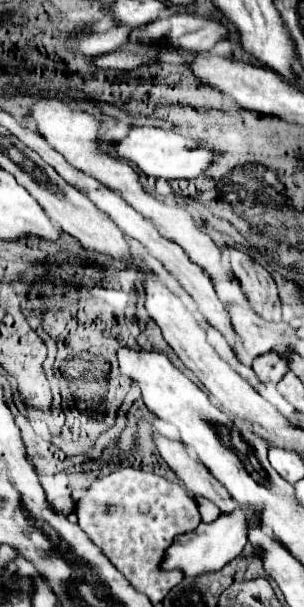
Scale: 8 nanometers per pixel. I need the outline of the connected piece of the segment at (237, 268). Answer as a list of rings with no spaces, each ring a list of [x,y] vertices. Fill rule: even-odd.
[[[231,250],[231,268],[233,276],[241,286],[241,292],[255,314],[263,320],[281,322],[281,300],[277,296],[277,284],[271,274],[257,262],[253,262],[247,254]]]

